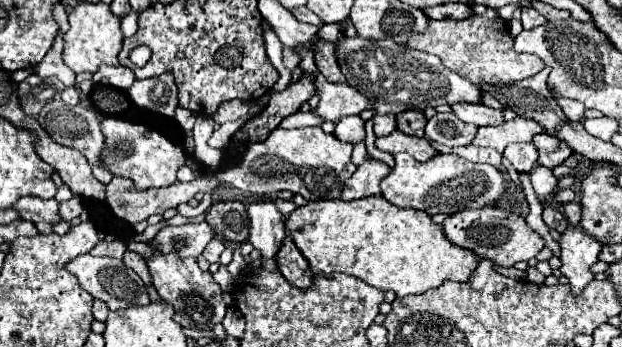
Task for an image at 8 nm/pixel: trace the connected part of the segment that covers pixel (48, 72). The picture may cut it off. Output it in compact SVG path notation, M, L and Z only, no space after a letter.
M60 34L56 36L50 52L44 56L44 60L34 68L34 74L40 78L48 78L48 76L56 76L64 82L64 86L74 86L74 72L70 68L64 66L62 62L64 41Z

